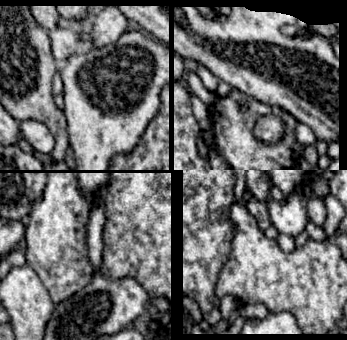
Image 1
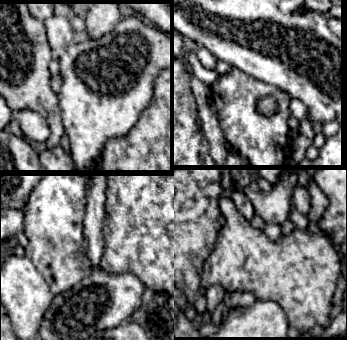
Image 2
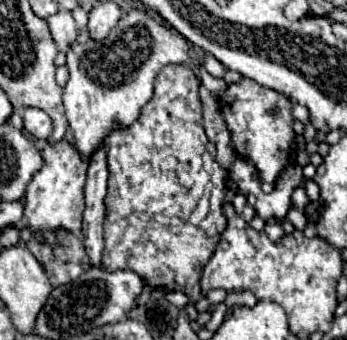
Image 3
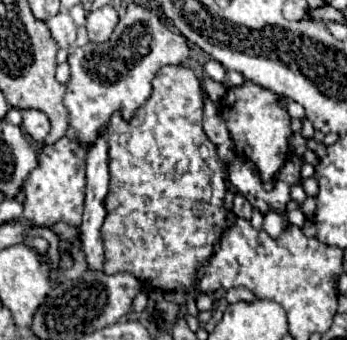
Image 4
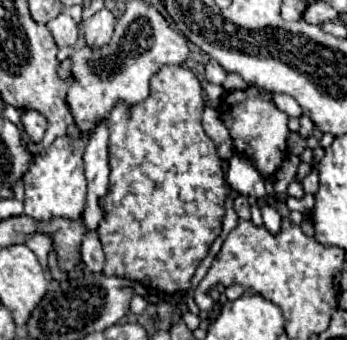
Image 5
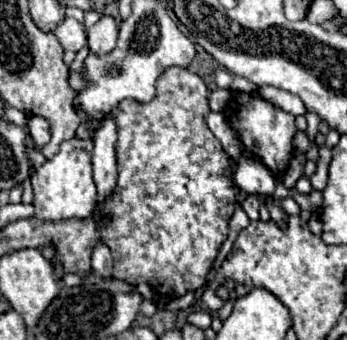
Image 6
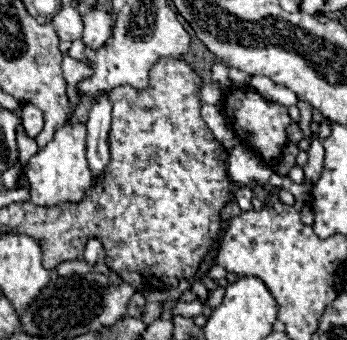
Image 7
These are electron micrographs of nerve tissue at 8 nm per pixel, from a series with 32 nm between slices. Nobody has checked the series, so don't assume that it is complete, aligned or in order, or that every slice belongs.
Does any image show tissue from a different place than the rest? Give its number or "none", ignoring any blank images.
none

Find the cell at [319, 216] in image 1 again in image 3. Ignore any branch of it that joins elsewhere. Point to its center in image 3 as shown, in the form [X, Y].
[300, 199]

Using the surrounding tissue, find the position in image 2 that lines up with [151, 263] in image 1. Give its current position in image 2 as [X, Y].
[150, 256]

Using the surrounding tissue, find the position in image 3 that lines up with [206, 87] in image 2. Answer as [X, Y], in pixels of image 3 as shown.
[213, 93]

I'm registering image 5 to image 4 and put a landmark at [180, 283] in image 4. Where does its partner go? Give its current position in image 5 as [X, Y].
[180, 283]

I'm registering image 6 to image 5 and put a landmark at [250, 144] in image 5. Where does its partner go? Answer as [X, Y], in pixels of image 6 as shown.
[258, 144]

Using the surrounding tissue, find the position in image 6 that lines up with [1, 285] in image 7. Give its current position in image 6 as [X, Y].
[9, 298]

